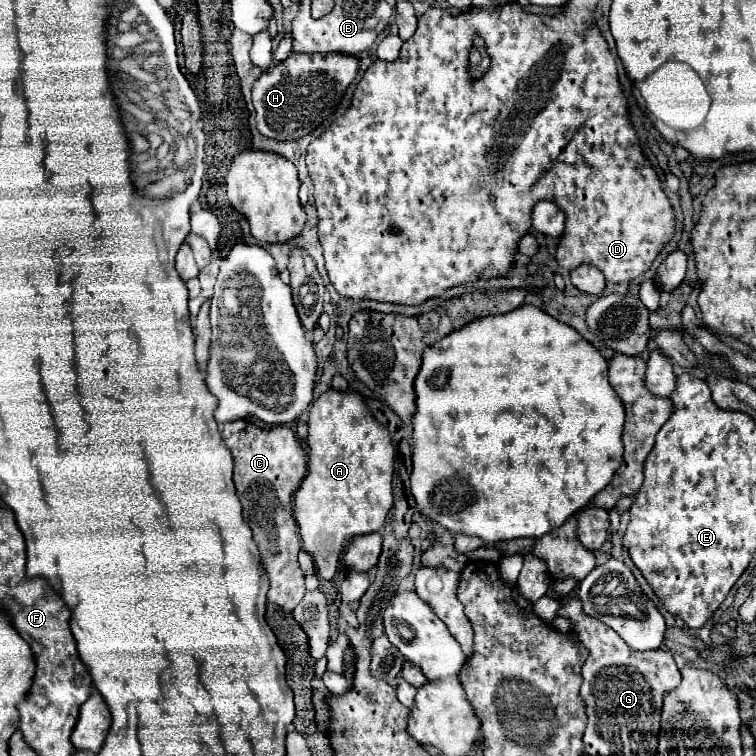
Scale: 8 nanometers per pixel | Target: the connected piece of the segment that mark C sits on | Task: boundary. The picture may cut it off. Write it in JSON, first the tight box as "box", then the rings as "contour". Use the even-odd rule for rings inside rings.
{"box":[222,421,306,611],"contour":[[[230,421],[222,425],[222,437],[234,457],[234,483],[238,499],[244,507],[254,541],[270,573],[268,601],[292,611],[304,597],[304,573],[298,565],[300,537],[292,515],[292,493],[306,475],[306,453],[290,427],[274,427],[264,431],[250,421]]]}

